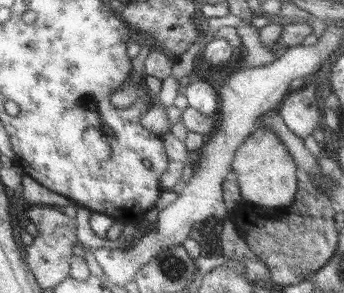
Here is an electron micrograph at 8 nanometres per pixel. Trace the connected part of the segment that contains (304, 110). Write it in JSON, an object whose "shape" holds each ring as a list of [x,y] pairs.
{"shape":[[[307,84],[303,89],[289,92],[276,111],[296,136],[305,138],[320,126],[319,118],[323,114],[319,111],[317,102],[314,86]]]}

